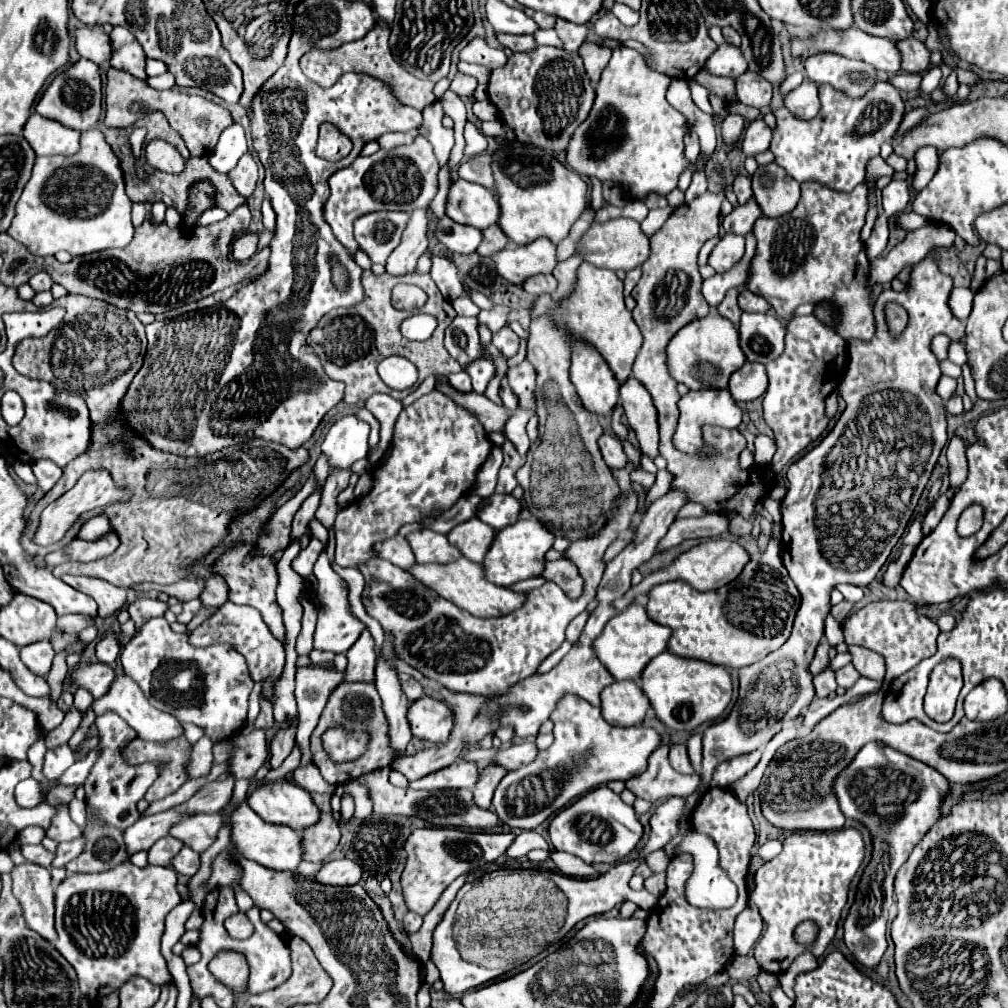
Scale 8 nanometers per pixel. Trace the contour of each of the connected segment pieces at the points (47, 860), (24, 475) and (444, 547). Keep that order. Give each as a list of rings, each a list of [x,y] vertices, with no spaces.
[[[21,845],[21,855],[31,861],[31,863],[37,863],[45,869],[51,867],[51,861],[53,861],[53,853],[47,851],[43,845]]]
[[[17,461],[13,464],[13,469],[24,482],[28,484],[36,484],[37,479],[35,479],[35,475],[33,475],[33,471],[29,463],[23,463],[22,461]]]
[[[431,529],[415,531],[407,537],[417,563],[451,563],[461,557],[461,551],[447,541],[447,535]]]

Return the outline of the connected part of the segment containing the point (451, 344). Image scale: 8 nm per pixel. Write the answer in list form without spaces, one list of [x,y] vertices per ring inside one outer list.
[[[455,317],[447,327],[445,347],[463,367],[475,359],[481,359],[483,347],[479,345],[477,317]]]

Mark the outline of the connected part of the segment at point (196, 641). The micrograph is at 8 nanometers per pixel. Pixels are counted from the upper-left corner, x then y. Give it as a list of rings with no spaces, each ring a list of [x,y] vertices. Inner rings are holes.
[[[225,603],[215,615],[211,615],[209,619],[205,619],[191,635],[191,645],[199,645],[199,647],[207,647],[211,643],[231,643],[231,647],[235,647],[235,651],[243,653],[247,659],[247,667],[251,673],[251,679],[255,683],[263,683],[263,697],[273,703],[273,695],[275,695],[275,683],[279,681],[283,667],[285,667],[285,649],[283,643],[277,641],[273,637],[273,633],[269,631],[269,627],[265,625],[263,617],[259,615],[259,611],[255,611],[255,607],[245,607],[245,605],[233,605],[233,603]]]

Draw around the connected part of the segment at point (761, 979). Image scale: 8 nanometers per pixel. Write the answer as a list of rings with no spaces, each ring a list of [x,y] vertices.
[[[763,970],[757,976],[757,982],[763,987],[765,993],[769,993],[769,989],[771,989],[771,987],[777,987],[777,983],[779,983],[777,975]]]

